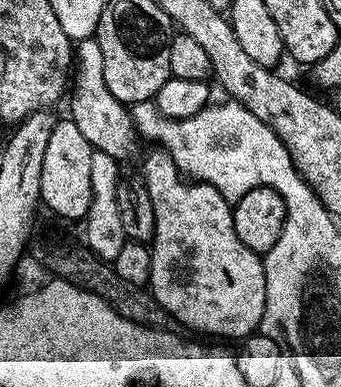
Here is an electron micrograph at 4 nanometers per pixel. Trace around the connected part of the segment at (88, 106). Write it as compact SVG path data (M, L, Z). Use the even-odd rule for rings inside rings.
M98 37L78 39L73 50L73 85L69 90L71 98L70 121L81 128L81 136L96 151L108 154L111 158L127 158L135 150L137 135L135 121L131 119L130 109L117 101L113 92L109 92L109 84L105 84L105 72L101 60L101 48Z

